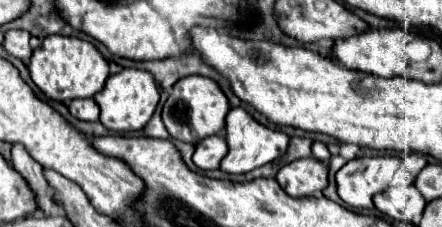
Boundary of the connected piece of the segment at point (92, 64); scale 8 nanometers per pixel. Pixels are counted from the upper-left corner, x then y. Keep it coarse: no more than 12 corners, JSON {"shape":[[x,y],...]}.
{"shape":[[46,36],[28,64],[50,98],[94,98],[108,62],[94,44]]}

